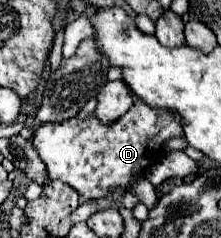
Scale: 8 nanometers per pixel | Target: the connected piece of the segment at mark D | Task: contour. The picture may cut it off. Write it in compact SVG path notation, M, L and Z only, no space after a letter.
M135 100L129 112L109 126L103 126L95 116L89 116L83 122L71 118L63 124L41 124L35 130L33 146L47 164L51 180L73 186L79 192L81 202L87 202L105 198L117 188L129 190L133 180L139 180L143 176L141 172L158 160L157 150L175 136L183 136L175 114L149 108L145 102Z

